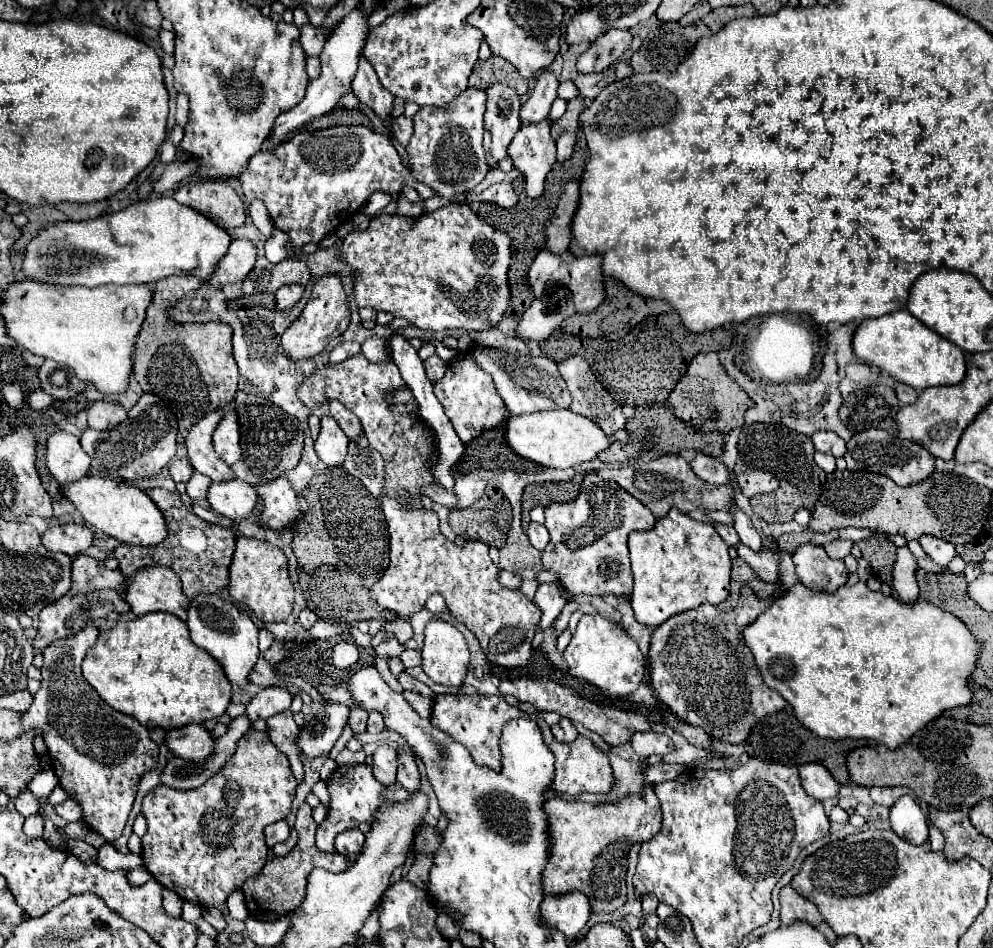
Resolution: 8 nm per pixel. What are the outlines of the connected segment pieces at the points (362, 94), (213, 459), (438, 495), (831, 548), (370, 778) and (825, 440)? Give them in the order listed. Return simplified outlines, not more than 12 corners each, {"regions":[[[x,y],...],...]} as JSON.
{"regions":[[[360,55],[352,91],[388,127],[392,93]],[[222,411],[208,413],[186,437],[188,459],[214,483],[236,479],[212,449]],[[426,485],[422,493],[440,505],[456,507],[454,491]],[[836,539],[824,545],[832,559],[850,555],[852,541]],[[366,763],[342,765],[328,779],[328,815],[316,847],[336,853],[338,833],[374,821],[382,805],[408,801],[380,785]],[[832,431],[812,435],[816,451],[844,457],[846,443]]]}

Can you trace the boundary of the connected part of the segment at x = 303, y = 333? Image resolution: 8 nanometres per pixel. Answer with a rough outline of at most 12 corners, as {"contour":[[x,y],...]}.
{"contour":[[320,277],[284,331],[292,361],[310,359],[350,325],[340,279]]}

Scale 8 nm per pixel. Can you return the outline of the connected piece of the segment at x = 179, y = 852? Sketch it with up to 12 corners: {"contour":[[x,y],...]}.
{"contour":[[248,731],[202,787],[154,787],[142,861],[226,911],[298,781]]}

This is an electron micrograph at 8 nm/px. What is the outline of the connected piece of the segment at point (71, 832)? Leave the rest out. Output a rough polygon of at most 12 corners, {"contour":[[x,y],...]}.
{"contour":[[82,821],[68,823],[64,833],[70,839],[84,839],[88,833]]}

